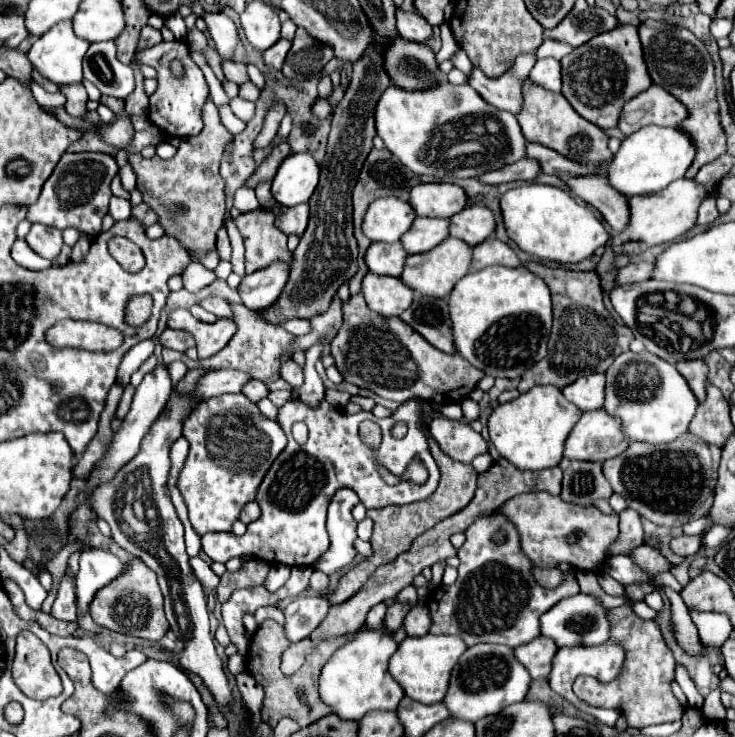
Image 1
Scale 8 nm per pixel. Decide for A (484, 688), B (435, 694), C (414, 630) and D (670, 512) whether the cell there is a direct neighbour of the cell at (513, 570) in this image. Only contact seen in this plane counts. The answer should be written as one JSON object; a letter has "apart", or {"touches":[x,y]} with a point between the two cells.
{"A":{"touches":[492,643]},"B":{"touches":[450,634]},"C":{"touches":[429,613]},"D":"apart"}

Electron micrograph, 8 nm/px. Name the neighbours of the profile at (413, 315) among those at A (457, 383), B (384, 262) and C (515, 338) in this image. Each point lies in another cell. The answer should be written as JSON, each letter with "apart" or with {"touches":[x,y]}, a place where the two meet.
{"A":{"touches":[425,338]},"B":"apart","C":{"touches":[451,326]}}

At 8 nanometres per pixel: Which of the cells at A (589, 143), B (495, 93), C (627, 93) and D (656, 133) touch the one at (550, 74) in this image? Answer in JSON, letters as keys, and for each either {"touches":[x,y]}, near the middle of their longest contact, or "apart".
{"A":{"touches":[543,86]},"B":{"touches":[532,68]},"C":{"touches":[561,75]},"D":"apart"}

